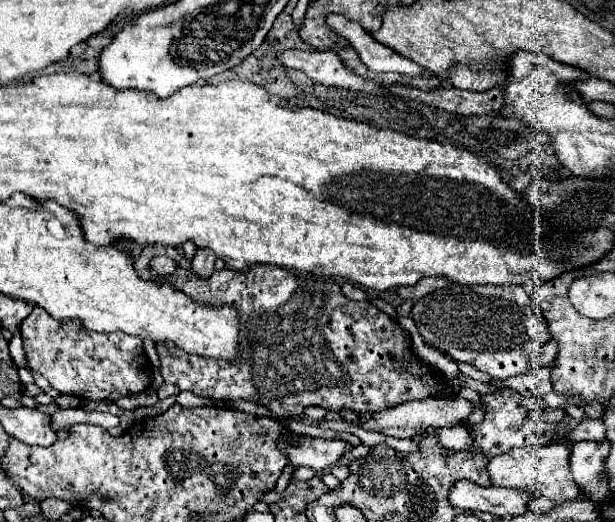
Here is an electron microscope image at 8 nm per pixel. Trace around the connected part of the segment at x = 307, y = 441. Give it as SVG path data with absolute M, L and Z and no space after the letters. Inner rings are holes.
M299 435L301 443L289 447L287 441L279 441L279 447L283 451L289 451L289 463L295 467L313 467L317 471L327 471L333 467L347 451L353 449L353 445L337 439L317 439Z

